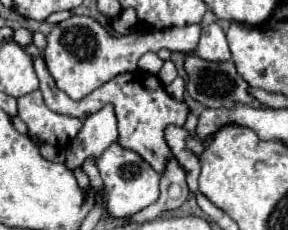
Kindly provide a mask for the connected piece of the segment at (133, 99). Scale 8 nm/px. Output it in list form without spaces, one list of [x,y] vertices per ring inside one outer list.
[[[36,57],[34,59],[34,69],[36,69],[36,75],[40,79],[40,91],[44,95],[44,103],[60,113],[60,115],[68,115],[68,117],[76,117],[76,119],[86,119],[94,113],[98,113],[104,105],[112,105],[114,107],[114,113],[116,113],[116,119],[118,119],[118,145],[124,147],[124,149],[132,149],[136,151],[144,161],[150,163],[150,167],[162,175],[168,167],[168,163],[174,157],[172,149],[168,147],[166,143],[166,137],[164,137],[164,131],[168,125],[178,125],[178,127],[184,127],[188,115],[190,115],[190,109],[184,101],[178,101],[174,99],[166,87],[162,85],[162,81],[152,75],[152,73],[146,73],[146,71],[132,71],[132,73],[122,73],[122,75],[116,75],[114,79],[110,79],[108,83],[104,83],[102,87],[94,89],[90,95],[84,97],[84,103],[80,101],[74,101],[70,99],[68,95],[64,95],[64,91],[60,91],[56,85],[54,85],[54,79],[52,75],[48,75],[48,69],[44,67],[44,59],[42,57]]]

